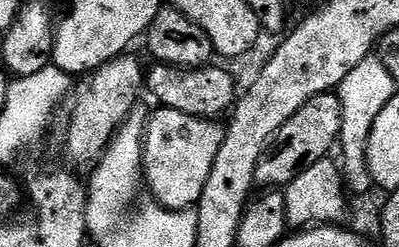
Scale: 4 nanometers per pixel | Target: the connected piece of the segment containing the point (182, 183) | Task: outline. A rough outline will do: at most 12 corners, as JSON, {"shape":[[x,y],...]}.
{"shape":[[157,107],[143,183],[173,210],[202,198],[225,125]]}

